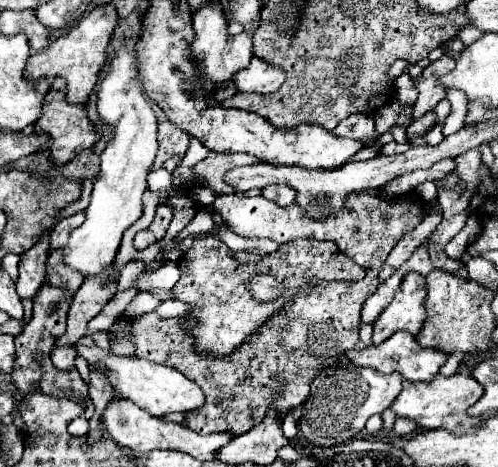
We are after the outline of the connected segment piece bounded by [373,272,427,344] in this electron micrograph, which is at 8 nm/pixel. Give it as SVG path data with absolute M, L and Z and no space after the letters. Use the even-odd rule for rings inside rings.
M407 274L391 304L373 322L373 344L381 344L397 330L407 330L413 336L425 324L427 286L421 274Z

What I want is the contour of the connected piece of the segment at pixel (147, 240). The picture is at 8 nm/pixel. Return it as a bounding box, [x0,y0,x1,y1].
[135,230,157,250]

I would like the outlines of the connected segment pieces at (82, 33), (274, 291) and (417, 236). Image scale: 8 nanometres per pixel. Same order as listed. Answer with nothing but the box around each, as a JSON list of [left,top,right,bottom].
[[25,6,117,104],[247,274,285,302],[379,212,441,282]]

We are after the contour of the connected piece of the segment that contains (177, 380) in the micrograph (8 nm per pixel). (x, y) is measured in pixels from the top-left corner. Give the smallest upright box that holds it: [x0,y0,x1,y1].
[73,344,205,416]

